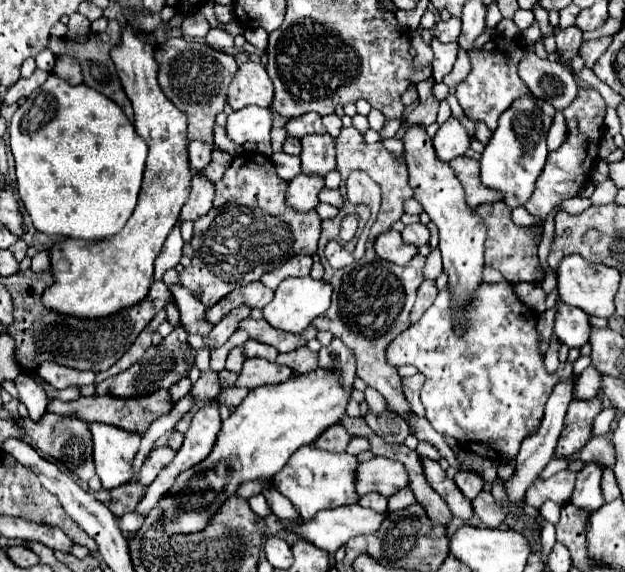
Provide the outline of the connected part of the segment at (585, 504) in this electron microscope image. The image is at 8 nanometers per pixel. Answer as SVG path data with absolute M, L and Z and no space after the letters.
M586 463L586 467L576 475L576 487L570 497L570 503L586 513L594 513L604 505L604 497L600 491L600 477L602 465L600 463Z

